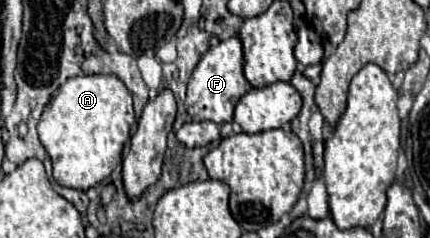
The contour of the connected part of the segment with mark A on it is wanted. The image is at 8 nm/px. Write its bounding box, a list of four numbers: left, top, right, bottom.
[37,74,133,190]

